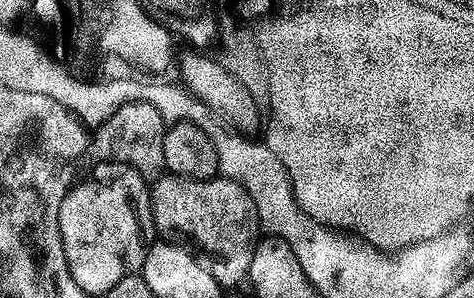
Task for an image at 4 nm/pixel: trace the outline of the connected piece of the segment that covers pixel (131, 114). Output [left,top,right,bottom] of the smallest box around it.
[93,100,168,180]

